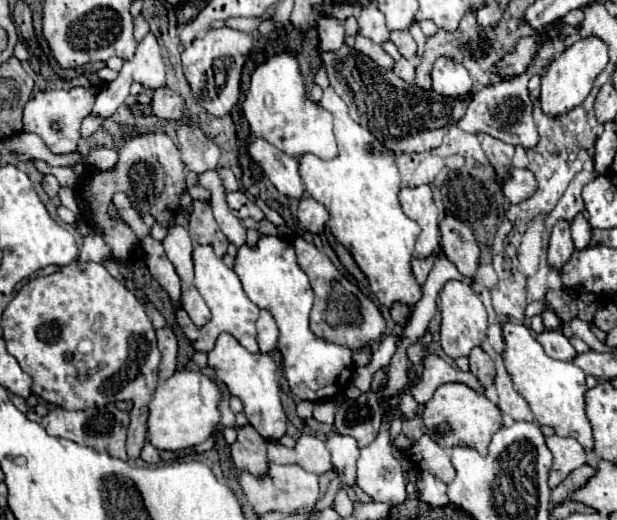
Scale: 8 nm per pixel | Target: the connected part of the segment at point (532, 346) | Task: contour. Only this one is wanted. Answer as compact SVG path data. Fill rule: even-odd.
M504 322L502 326L502 336L504 336L504 366L508 370L508 376L514 382L514 388L524 396L524 400L530 404L536 420L542 426L552 426L558 436L572 436L576 438L586 450L594 448L592 440L592 426L586 418L586 402L584 402L584 392L586 392L586 376L584 372L574 366L572 362L560 362L550 358L542 344L536 340L536 334L516 322Z

